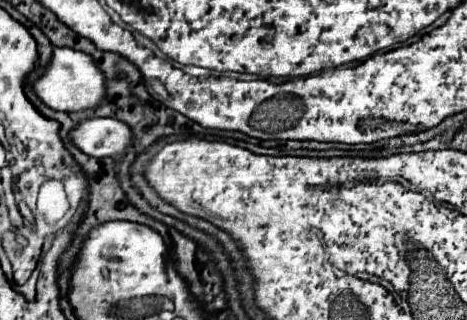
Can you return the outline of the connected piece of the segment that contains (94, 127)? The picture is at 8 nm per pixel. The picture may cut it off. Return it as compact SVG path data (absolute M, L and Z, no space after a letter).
M90 118L70 130L72 144L88 156L122 156L132 142L130 128L116 118Z

